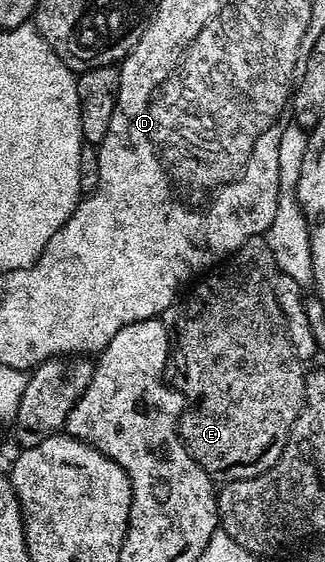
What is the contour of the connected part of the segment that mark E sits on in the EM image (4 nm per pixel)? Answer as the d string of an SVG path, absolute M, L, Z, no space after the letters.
M257 234L248 239L240 249L234 251L225 265L221 268L211 269L205 277L195 281L181 297L166 309L164 315L166 328L170 332L172 366L173 369L174 366L178 369L178 374L182 377L180 393L184 399L184 409L181 418L178 420L178 433L182 443L186 445L187 452L196 460L196 464L200 464L202 471L218 484L235 482L236 480L248 480L252 476L260 476L264 471L272 469L276 464L276 460L280 460L282 449L286 443L286 438L290 435L292 424L296 420L296 416L301 412L302 405L306 402L306 397L304 396L304 384L306 383L304 365L302 366L297 352L294 351L296 346L288 333L286 317L282 315L282 309L280 304L276 304L276 296L274 295L274 278L278 274L278 265L276 264L276 259L272 257L272 248L268 248L263 235Z

